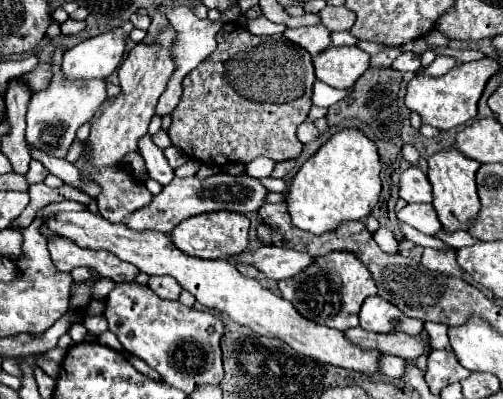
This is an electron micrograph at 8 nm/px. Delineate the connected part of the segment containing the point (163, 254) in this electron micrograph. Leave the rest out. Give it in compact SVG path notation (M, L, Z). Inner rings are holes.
M88 210L84 212L58 212L56 218L46 218L44 220L50 230L56 234L62 234L64 238L76 242L82 248L90 250L108 250L116 254L120 260L134 264L140 272L154 276L154 274L168 274L180 282L184 290L196 296L196 300L220 314L230 316L234 322L244 324L252 328L254 332L268 336L268 338L278 338L292 346L298 354L322 360L326 364L362 372L362 374L376 374L380 370L380 352L378 350L364 350L344 336L340 330L332 330L328 326L320 326L312 320L306 320L296 312L296 308L286 302L284 298L272 294L270 290L262 288L262 284L254 278L242 276L228 260L202 260L202 258L192 258L184 254L182 250L176 250L174 242L170 236L162 232L134 232L126 228L124 224L112 224L100 214L92 214Z

